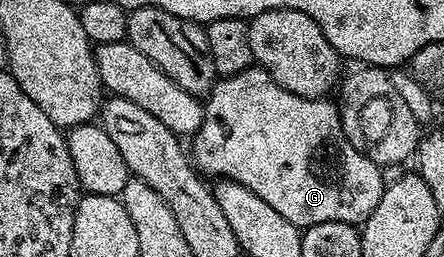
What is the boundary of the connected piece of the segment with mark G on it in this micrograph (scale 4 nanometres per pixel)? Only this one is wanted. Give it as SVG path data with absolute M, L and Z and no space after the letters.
M251 67L234 77L215 80L204 101L202 126L193 134L192 160L199 172L207 178L235 181L248 191L260 195L288 223L307 229L316 223L348 223L358 227L376 211L384 188L383 170L372 159L365 157L344 135L337 104L320 97L301 97L284 91L268 71Z

